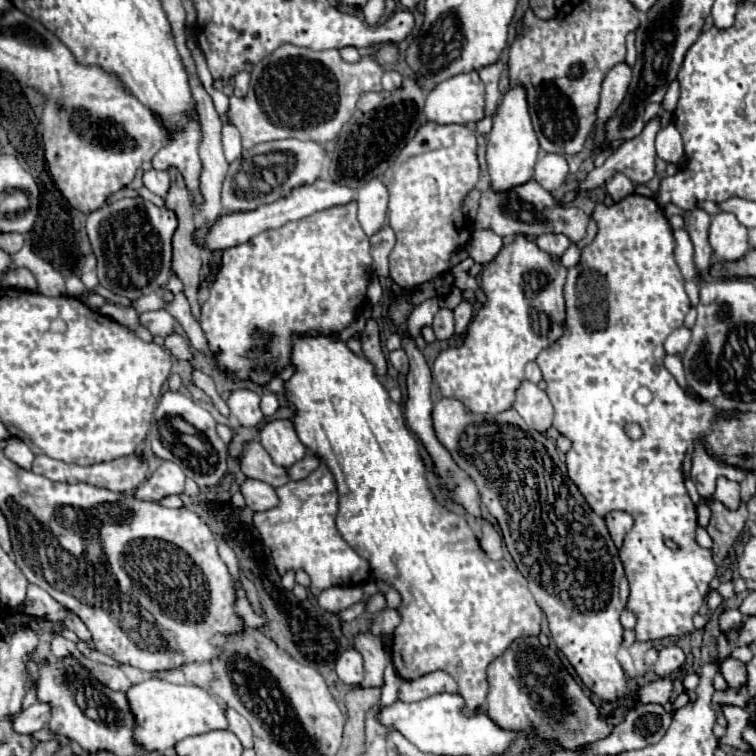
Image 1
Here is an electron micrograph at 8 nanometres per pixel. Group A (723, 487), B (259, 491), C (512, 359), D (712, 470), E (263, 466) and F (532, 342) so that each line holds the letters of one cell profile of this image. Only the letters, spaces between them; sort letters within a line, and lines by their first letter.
A
B
C F
D
E

